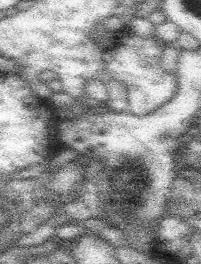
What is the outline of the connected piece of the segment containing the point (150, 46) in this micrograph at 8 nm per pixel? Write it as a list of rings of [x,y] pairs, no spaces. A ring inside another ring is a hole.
[[[122,24],[121,29],[117,31],[109,31],[103,27],[94,30],[93,40],[103,50],[106,65],[104,76],[115,79],[127,87],[128,111],[134,115],[148,115],[168,103],[177,94],[179,77],[176,71],[166,72],[162,67],[162,51],[167,45],[155,34],[145,38],[136,36]],[[103,30],[106,30],[106,37],[102,36]]]

